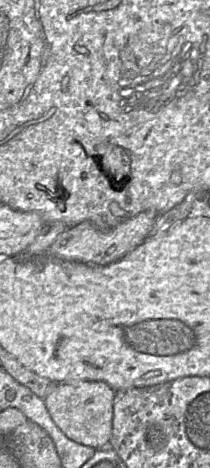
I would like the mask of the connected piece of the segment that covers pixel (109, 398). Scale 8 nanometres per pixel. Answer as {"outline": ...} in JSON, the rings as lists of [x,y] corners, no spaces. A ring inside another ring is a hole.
{"outline":[[[103,381],[62,382],[44,401],[52,420],[69,439],[98,450],[110,443],[115,392]]]}

